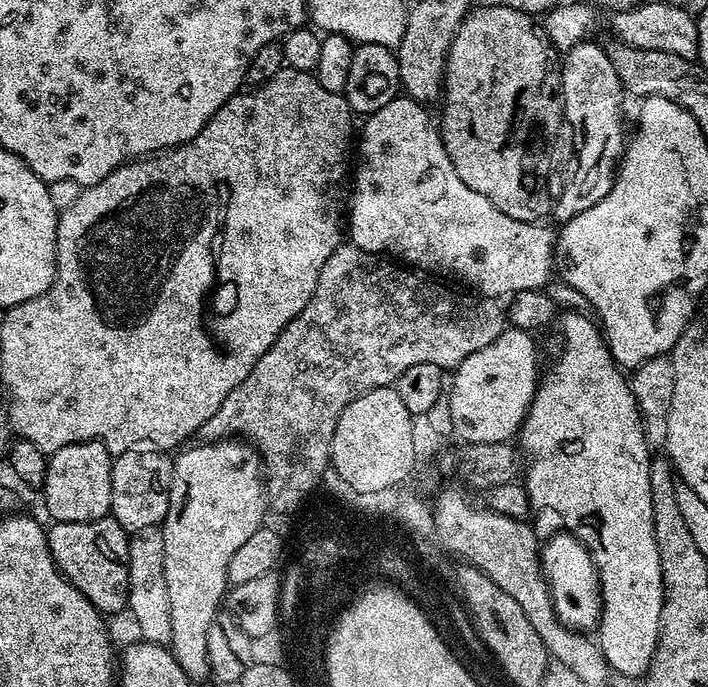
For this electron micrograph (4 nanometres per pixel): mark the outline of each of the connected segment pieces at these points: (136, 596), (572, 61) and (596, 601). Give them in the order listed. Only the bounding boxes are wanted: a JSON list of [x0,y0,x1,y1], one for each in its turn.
[[128,531,171,645],[554,43,626,222],[541,531,601,631]]

